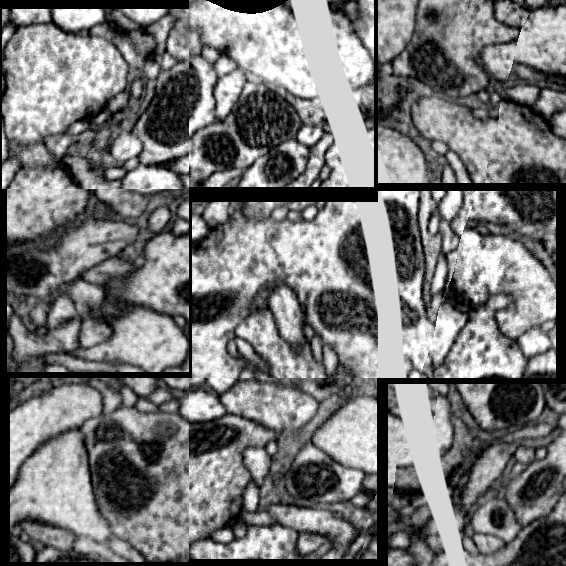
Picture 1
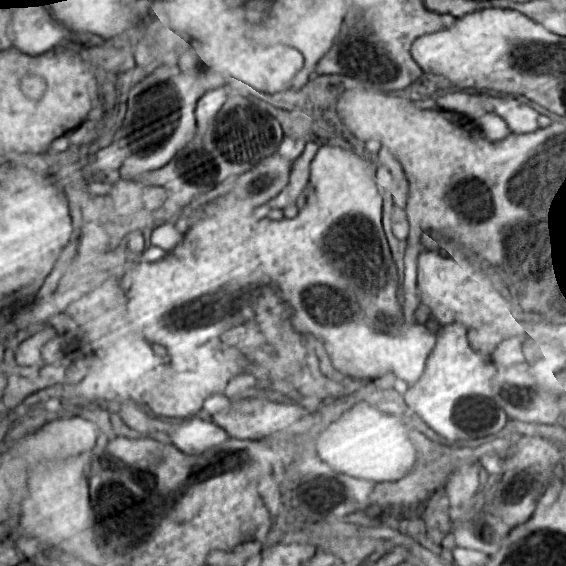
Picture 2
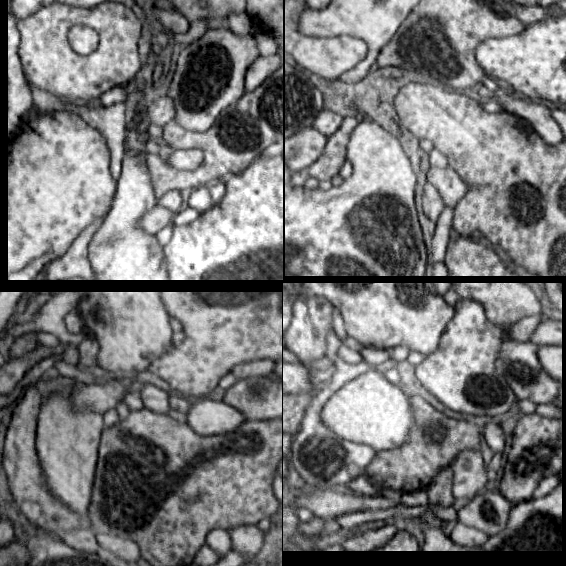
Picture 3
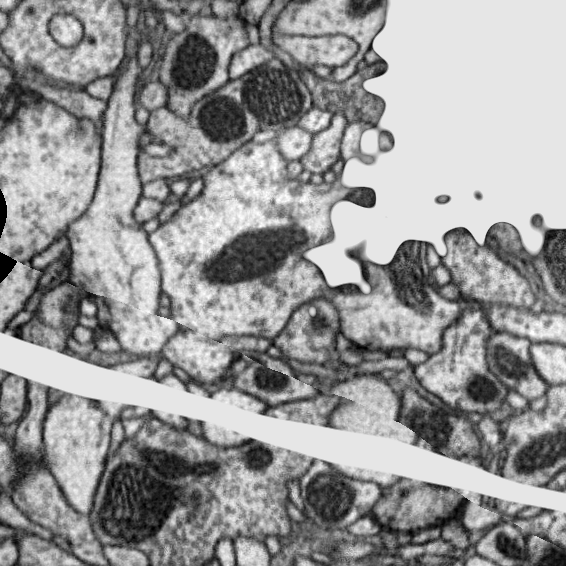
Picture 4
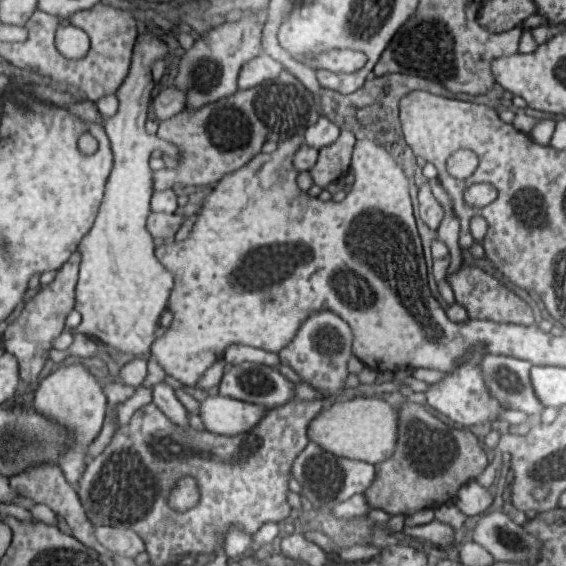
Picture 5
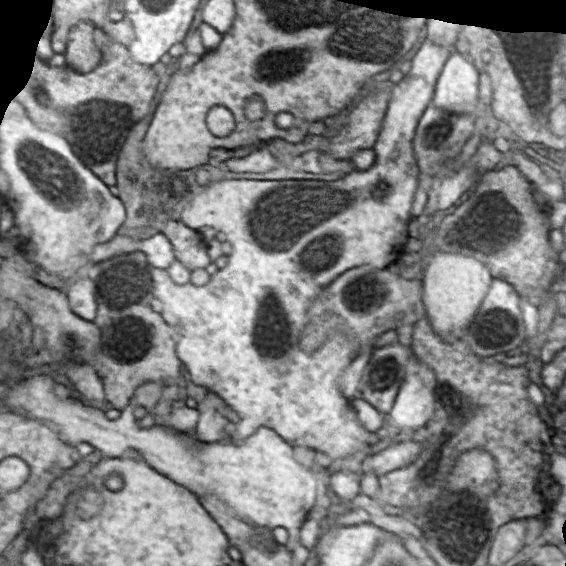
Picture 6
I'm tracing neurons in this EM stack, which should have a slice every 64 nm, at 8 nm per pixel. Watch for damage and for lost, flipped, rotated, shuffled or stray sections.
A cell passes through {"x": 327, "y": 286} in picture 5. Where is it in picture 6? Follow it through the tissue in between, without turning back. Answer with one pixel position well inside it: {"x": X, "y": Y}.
{"x": 240, "y": 334}

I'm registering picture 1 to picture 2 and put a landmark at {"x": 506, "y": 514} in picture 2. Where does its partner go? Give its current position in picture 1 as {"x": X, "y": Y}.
{"x": 527, "y": 504}

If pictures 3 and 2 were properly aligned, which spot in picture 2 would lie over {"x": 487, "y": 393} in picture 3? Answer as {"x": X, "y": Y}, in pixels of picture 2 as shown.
{"x": 477, "y": 416}

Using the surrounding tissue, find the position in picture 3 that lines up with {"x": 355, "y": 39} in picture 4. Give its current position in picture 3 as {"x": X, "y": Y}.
{"x": 366, "y": 42}

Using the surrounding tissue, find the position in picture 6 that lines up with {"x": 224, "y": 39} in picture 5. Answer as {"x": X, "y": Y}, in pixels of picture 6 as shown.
{"x": 43, "y": 323}

